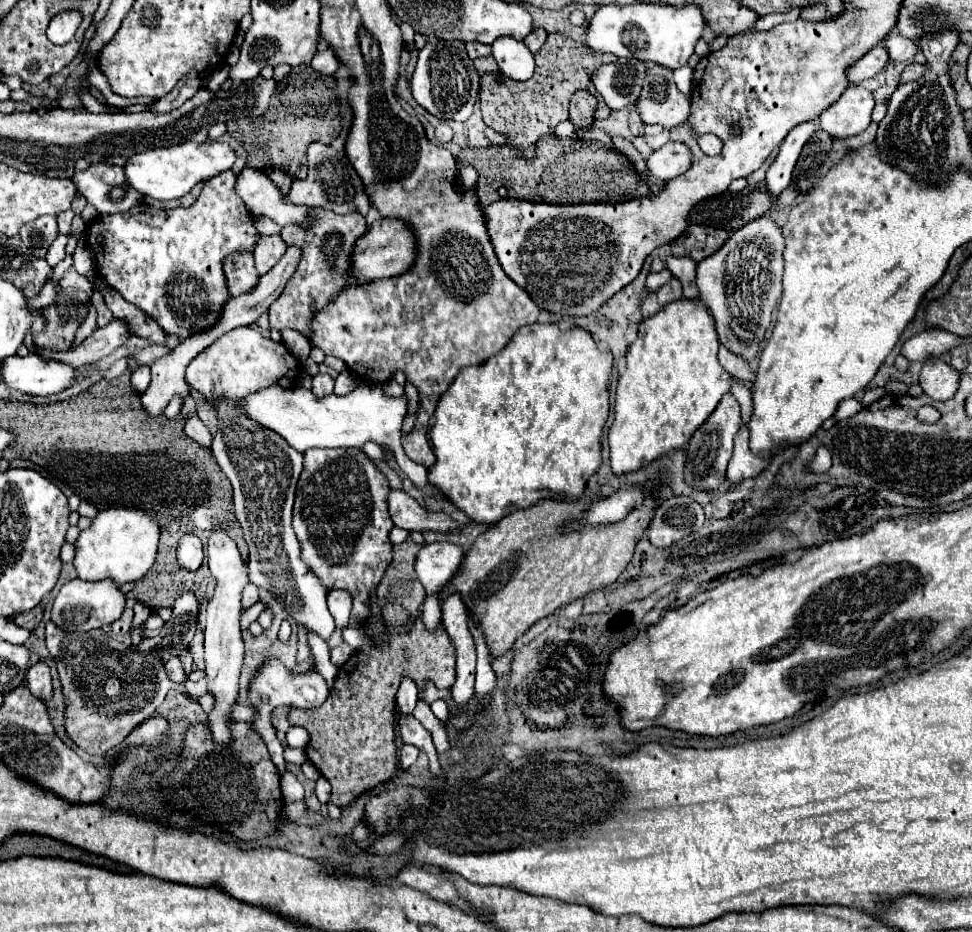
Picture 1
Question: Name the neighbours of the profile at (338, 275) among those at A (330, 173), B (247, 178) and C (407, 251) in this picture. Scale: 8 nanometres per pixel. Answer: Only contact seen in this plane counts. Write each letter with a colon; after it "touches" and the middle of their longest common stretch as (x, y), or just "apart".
A: touches (336, 212)
B: touches (298, 223)
C: touches (350, 256)

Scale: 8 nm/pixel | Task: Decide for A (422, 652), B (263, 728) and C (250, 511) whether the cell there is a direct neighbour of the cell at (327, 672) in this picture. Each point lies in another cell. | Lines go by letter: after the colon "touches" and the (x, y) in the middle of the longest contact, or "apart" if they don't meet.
A: touches (334, 682)
B: touches (324, 679)
C: touches (318, 636)

